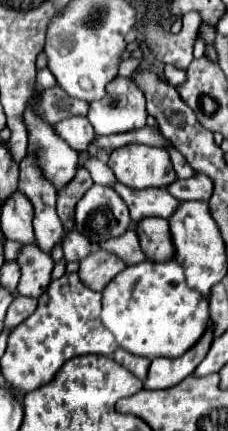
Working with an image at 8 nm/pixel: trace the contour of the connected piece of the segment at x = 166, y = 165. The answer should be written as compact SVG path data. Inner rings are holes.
M124 145L112 151L108 167L120 183L132 189L166 187L176 181L176 173L168 153L158 147Z

